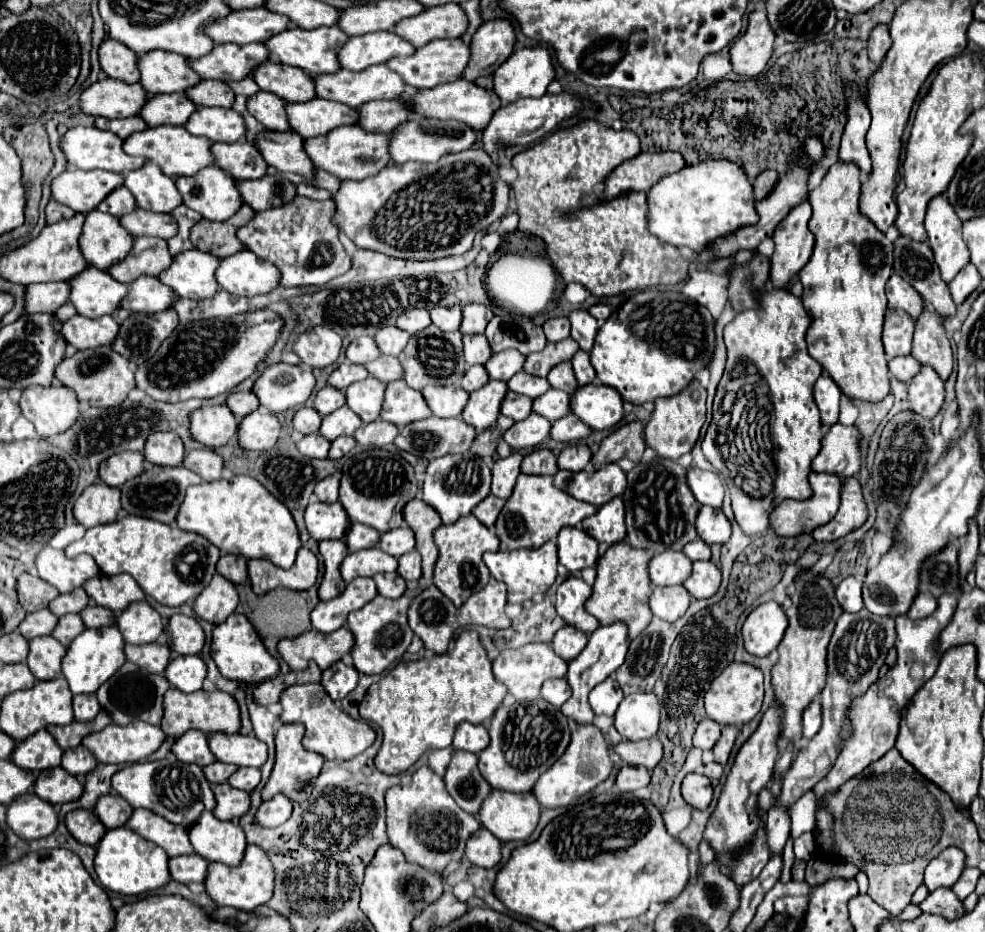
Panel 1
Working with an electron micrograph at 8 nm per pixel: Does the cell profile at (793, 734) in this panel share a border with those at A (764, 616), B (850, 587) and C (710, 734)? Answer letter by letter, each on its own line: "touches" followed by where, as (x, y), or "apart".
A: touches (785, 628)
B: touches (837, 599)
C: apart

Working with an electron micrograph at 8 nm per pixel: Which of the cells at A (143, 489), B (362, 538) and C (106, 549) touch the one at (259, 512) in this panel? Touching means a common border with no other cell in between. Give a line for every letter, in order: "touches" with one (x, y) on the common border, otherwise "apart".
A: touches (183, 499)
B: apart
C: touches (199, 535)

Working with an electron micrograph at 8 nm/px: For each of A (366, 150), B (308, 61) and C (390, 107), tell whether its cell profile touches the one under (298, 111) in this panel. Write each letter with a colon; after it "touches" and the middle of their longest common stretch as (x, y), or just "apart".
A: touches (331, 130)
B: apart
C: touches (359, 116)

